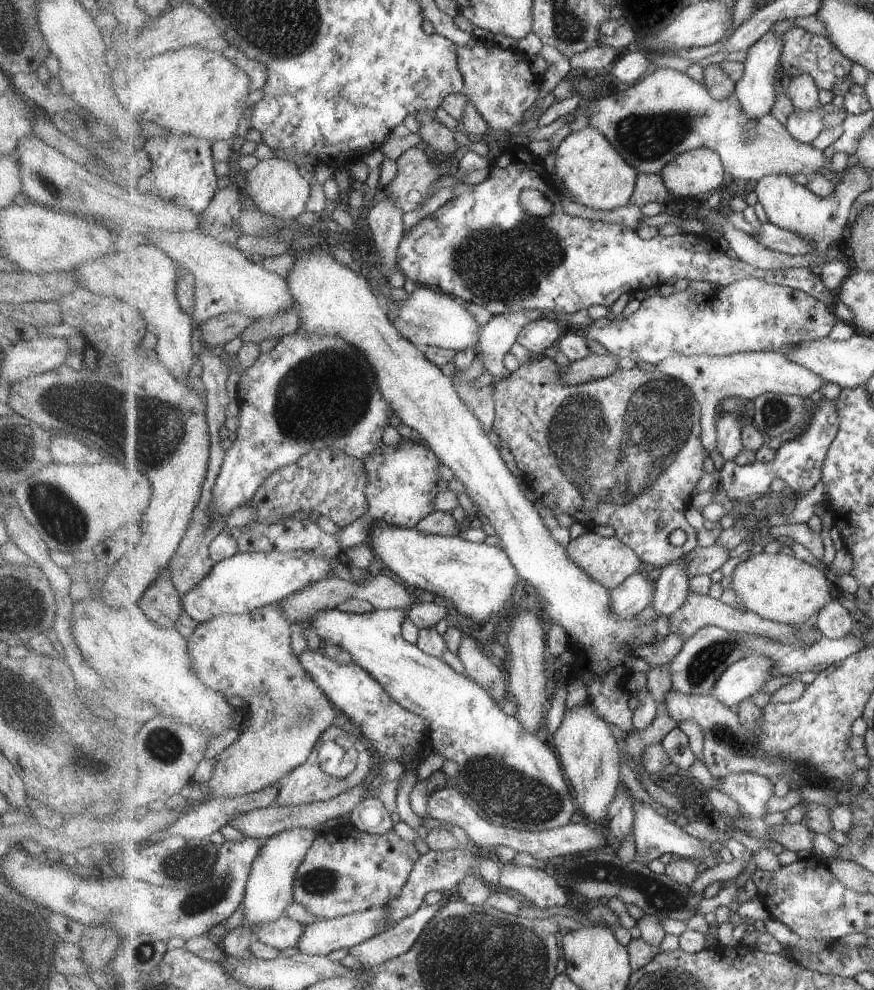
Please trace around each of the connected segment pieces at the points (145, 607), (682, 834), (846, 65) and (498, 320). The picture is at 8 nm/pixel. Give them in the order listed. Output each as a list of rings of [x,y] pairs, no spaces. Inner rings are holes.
[[[165,570],[141,598],[141,610],[159,626],[175,629],[183,616],[183,599],[171,580],[171,570]]]
[[[635,800],[635,820],[633,820],[633,838],[635,845],[634,862],[639,862],[647,866],[663,854],[673,855],[674,858],[689,858],[697,862],[704,863],[707,867],[719,866],[721,859],[711,852],[711,846],[707,841],[700,840],[685,832],[684,828],[677,826],[674,822],[669,822],[665,816],[657,814],[656,805]]]
[[[791,27],[783,34],[785,38],[783,42],[783,52],[781,52],[781,68],[778,80],[781,80],[783,88],[789,88],[791,80],[799,74],[811,74],[811,78],[815,80],[815,84],[821,90],[835,90],[835,86],[839,86],[839,82],[850,74],[851,64],[853,61],[847,58],[839,49],[831,42],[831,39],[819,34],[814,34],[803,30],[799,27]]]
[[[519,309],[491,318],[481,330],[481,338],[474,349],[473,358],[477,362],[483,362],[487,368],[485,372],[491,376],[505,379],[507,368],[503,360],[507,352],[510,352],[511,346],[518,342],[522,328],[537,319],[545,319],[545,316],[549,314],[540,310]]]

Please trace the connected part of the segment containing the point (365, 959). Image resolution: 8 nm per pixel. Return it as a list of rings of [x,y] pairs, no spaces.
[[[424,904],[415,914],[397,922],[391,930],[349,948],[348,954],[361,966],[381,966],[383,962],[409,952],[441,908],[436,904]]]

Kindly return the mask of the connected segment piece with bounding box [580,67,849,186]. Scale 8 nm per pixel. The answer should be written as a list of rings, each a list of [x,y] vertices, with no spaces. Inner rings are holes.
[[[657,68],[651,70],[637,84],[621,87],[611,95],[597,99],[596,101],[581,102],[580,113],[588,116],[590,125],[599,128],[607,140],[619,150],[623,158],[640,173],[661,173],[663,168],[675,160],[681,154],[695,149],[711,149],[717,152],[723,160],[726,171],[737,180],[761,180],[765,176],[778,174],[779,176],[797,176],[802,174],[809,180],[818,176],[825,176],[839,186],[845,176],[849,176],[849,168],[843,174],[831,174],[831,161],[825,160],[825,154],[821,148],[799,142],[793,138],[793,134],[769,113],[763,118],[749,118],[739,102],[737,92],[719,102],[711,96],[709,88],[704,81],[695,82],[691,76],[673,68]]]

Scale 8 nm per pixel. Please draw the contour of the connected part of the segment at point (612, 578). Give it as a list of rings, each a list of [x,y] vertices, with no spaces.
[[[591,531],[572,539],[566,547],[569,558],[577,566],[581,566],[591,578],[609,588],[610,591],[613,591],[617,586],[621,586],[631,575],[646,571],[642,558],[639,558],[639,555],[635,554],[635,550],[631,550],[627,543],[621,542],[616,536],[603,537]]]

